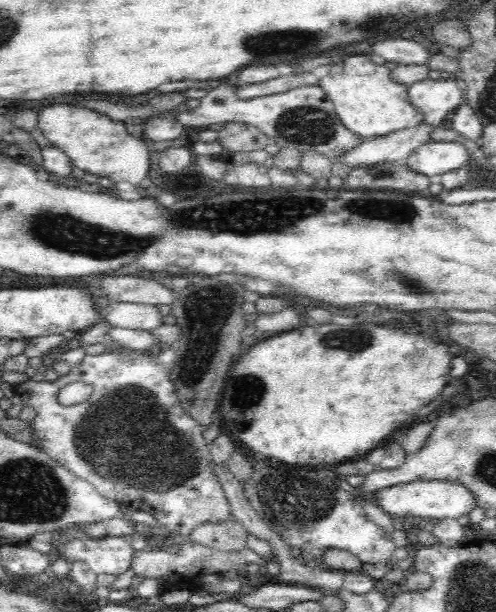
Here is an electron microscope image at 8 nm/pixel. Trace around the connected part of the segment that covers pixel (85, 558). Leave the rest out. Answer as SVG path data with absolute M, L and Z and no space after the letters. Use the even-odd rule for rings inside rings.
M84 535L70 540L58 550L71 566L74 562L84 562L97 576L108 574L120 576L131 570L135 550L133 536L106 536L101 540Z

